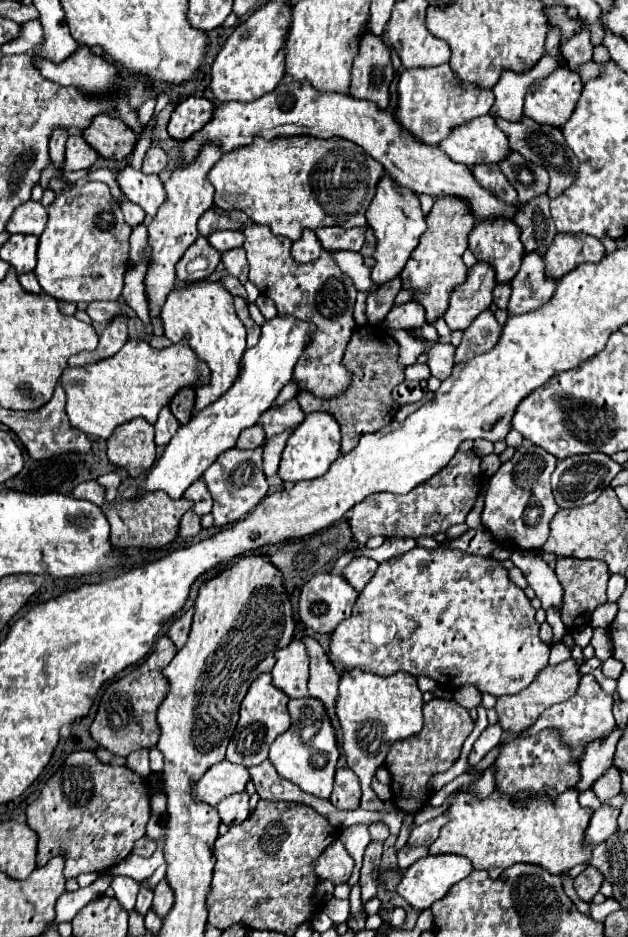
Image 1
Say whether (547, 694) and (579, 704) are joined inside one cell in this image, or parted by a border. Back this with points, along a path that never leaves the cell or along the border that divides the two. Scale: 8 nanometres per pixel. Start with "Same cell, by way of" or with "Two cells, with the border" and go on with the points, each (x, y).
Two cells, with the border (521, 735), (539, 720), (540, 715), (543, 715), (545, 710), (548, 710), (552, 705), (557, 705), (571, 699), (578, 690), (582, 675)

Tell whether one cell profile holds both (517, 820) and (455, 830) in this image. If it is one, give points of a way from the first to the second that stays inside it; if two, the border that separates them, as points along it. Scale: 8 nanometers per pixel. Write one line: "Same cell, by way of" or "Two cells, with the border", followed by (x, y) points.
Same cell, by way of (487, 822)

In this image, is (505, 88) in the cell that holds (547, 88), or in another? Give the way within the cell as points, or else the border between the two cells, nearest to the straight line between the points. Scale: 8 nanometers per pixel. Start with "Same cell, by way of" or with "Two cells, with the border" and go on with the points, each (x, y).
Two cells, with the border (523, 116), (525, 98), (528, 94), (528, 91), (531, 90), (531, 88), (535, 86), (537, 82), (540, 82), (542, 79), (548, 78), (559, 66)

